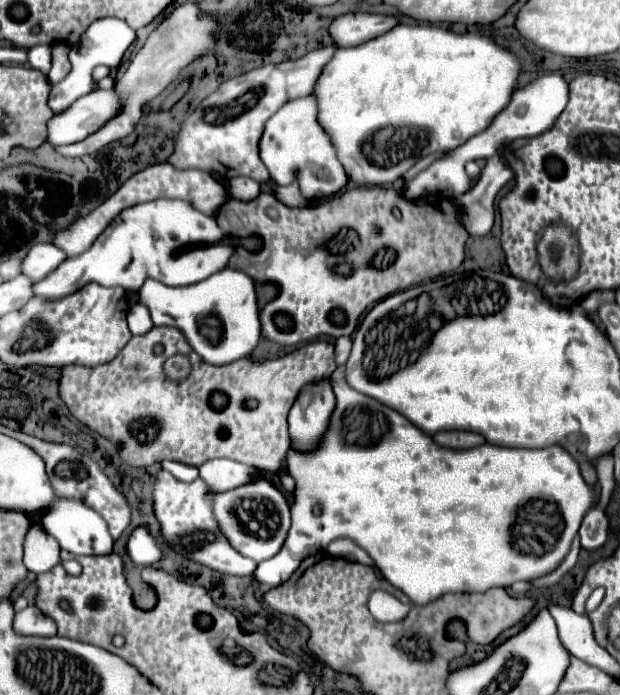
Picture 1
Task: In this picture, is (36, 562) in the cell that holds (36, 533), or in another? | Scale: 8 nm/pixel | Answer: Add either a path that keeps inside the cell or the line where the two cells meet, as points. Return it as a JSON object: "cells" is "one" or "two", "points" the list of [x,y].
{"cells":"one","points":[[41,548]]}

